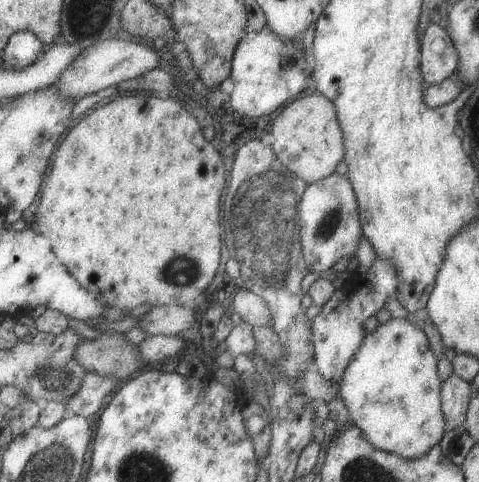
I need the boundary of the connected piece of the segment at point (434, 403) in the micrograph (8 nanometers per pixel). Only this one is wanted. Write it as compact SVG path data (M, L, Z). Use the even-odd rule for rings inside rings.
M391 318L371 334L366 334L360 350L340 377L338 393L347 408L349 420L359 428L364 440L373 449L392 453L401 459L417 459L437 445L446 432L440 408L440 382L436 374L435 356L425 334L405 319Z

